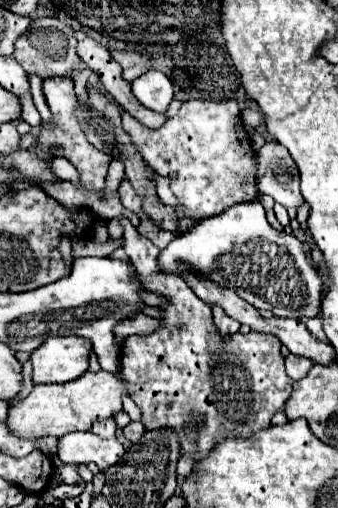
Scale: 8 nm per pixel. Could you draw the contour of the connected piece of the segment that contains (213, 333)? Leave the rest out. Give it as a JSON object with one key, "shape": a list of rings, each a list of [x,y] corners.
{"shape":[[[122,220],[124,224],[124,250],[128,252],[130,262],[134,262],[136,272],[140,274],[140,282],[146,292],[166,298],[166,306],[160,306],[162,326],[148,336],[128,336],[122,342],[122,362],[120,372],[128,382],[128,394],[134,404],[142,410],[142,424],[146,430],[170,428],[178,434],[180,454],[192,456],[194,468],[198,462],[212,452],[212,448],[226,438],[250,438],[254,432],[270,426],[270,420],[276,412],[280,412],[292,392],[292,378],[284,372],[284,358],[280,354],[282,342],[264,332],[236,332],[230,338],[222,338],[214,318],[212,308],[202,302],[188,284],[174,274],[166,274],[158,270],[158,254],[160,250],[148,242],[144,236],[136,232],[130,220]]]}

